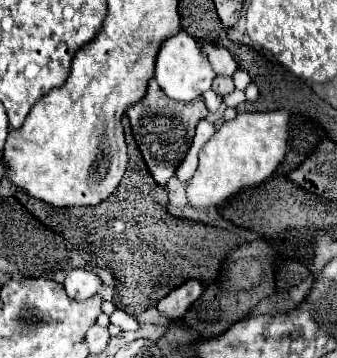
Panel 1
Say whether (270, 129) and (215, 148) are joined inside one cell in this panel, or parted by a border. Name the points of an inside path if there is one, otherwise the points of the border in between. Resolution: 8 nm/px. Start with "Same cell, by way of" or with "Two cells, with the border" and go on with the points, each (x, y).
Same cell, by way of (244, 137)

